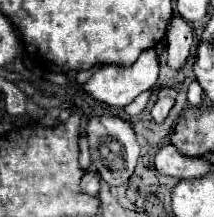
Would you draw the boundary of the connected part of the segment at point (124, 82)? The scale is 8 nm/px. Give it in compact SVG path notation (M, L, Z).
M144 50L132 66L104 66L98 68L90 80L82 85L82 90L98 102L108 106L124 108L136 96L150 90L158 80L158 56L156 52Z

